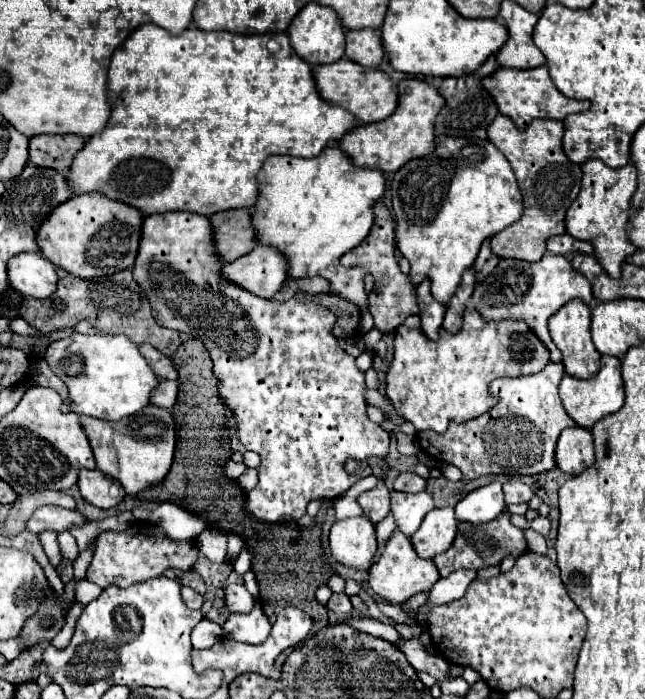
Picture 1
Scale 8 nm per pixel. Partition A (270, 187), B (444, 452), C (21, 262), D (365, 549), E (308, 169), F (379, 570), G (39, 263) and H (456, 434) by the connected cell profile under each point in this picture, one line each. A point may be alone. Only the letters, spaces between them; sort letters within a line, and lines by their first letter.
A E
B H
C G
D
F

